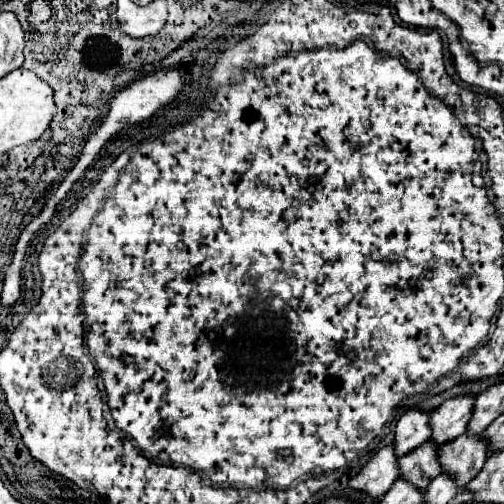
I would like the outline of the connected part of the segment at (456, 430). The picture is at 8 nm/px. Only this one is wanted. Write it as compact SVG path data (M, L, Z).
M456 395L446 399L430 417L432 439L438 439L438 443L446 443L462 435L472 419L476 397L478 395Z

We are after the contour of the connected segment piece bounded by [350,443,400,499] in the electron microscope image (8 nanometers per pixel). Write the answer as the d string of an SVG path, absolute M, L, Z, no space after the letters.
M394 443L382 447L366 465L364 469L350 479L350 487L368 493L370 499L380 499L392 483L400 477L398 455L394 451Z

